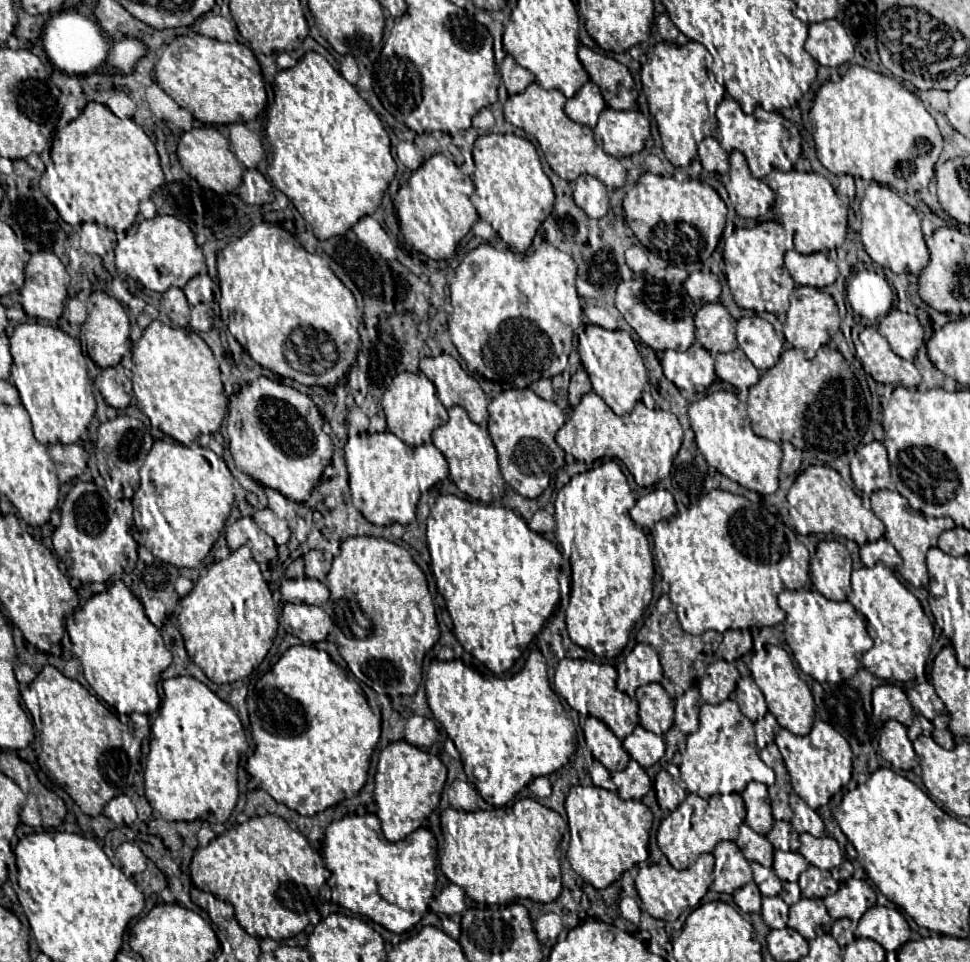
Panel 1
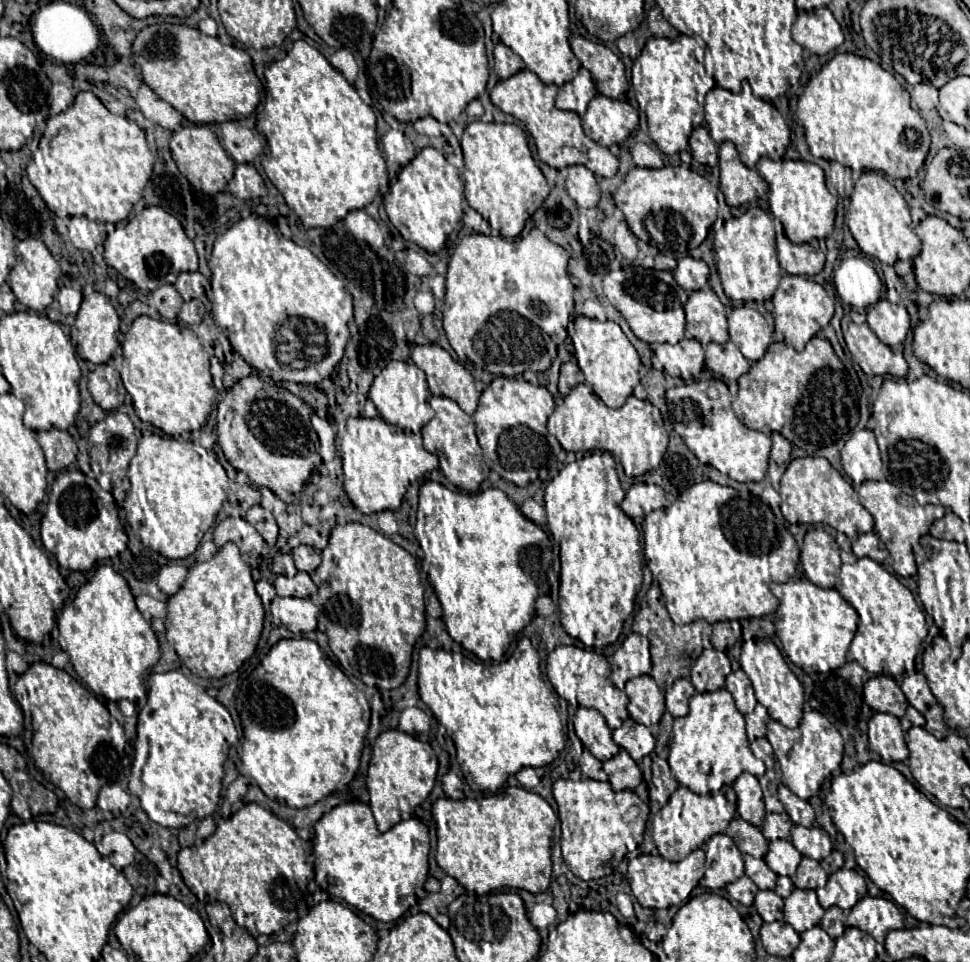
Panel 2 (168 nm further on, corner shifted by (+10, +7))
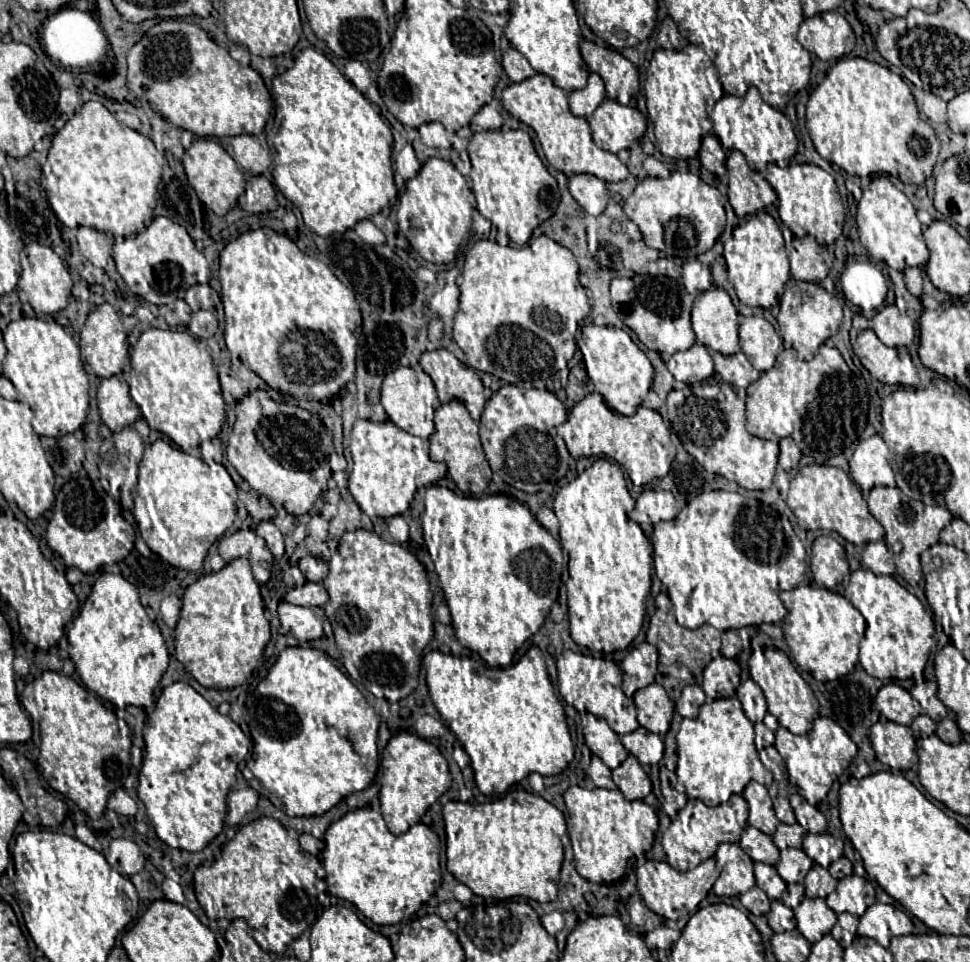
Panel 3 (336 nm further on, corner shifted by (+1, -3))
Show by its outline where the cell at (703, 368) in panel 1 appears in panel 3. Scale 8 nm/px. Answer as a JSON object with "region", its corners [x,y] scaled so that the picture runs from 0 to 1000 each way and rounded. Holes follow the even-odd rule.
{"region":[[[714,358],[706,366],[696,366],[688,374],[688,383],[696,395],[716,401],[735,389],[735,374],[727,360]]]}

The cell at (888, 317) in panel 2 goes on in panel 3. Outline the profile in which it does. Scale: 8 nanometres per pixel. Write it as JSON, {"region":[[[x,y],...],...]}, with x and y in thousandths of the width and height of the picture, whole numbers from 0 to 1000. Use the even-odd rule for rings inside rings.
{"region":[[[912,318],[902,326],[900,345],[919,362],[933,362],[943,351],[941,333],[933,324],[927,324],[925,318]]]}

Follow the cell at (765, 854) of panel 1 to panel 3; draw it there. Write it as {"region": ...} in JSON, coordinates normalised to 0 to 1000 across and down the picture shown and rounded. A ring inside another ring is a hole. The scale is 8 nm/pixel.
{"region":[[[770,859],[766,863],[762,879],[778,896],[787,896],[787,898],[793,898],[793,900],[801,898],[803,881],[797,877],[797,873],[795,873],[793,867],[787,867],[785,863],[780,863],[776,859]]]}

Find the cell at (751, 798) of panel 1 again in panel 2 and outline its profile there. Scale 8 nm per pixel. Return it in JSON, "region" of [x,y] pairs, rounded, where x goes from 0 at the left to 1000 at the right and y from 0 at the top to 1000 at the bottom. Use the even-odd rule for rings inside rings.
{"region":[[[767,802],[767,805],[763,805],[759,809],[759,813],[755,815],[755,819],[759,821],[759,827],[761,827],[761,832],[759,832],[761,846],[769,854],[773,854],[777,859],[786,859],[790,842],[788,842],[786,819],[781,815],[781,809],[775,807],[775,805],[771,805],[771,802]]]}

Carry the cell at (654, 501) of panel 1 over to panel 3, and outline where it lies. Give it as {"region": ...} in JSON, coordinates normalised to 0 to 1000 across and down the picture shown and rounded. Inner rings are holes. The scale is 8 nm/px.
{"region":[[[667,509],[657,518],[657,524],[648,538],[657,545],[677,545],[681,541],[694,541],[698,536],[696,524],[697,519],[692,511]]]}

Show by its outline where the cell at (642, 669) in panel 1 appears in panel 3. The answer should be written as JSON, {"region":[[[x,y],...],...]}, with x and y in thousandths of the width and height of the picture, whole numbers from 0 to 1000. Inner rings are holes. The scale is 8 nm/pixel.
{"region":[[[669,667],[653,674],[640,688],[642,719],[651,726],[659,715],[669,713],[677,699],[677,674]]]}

